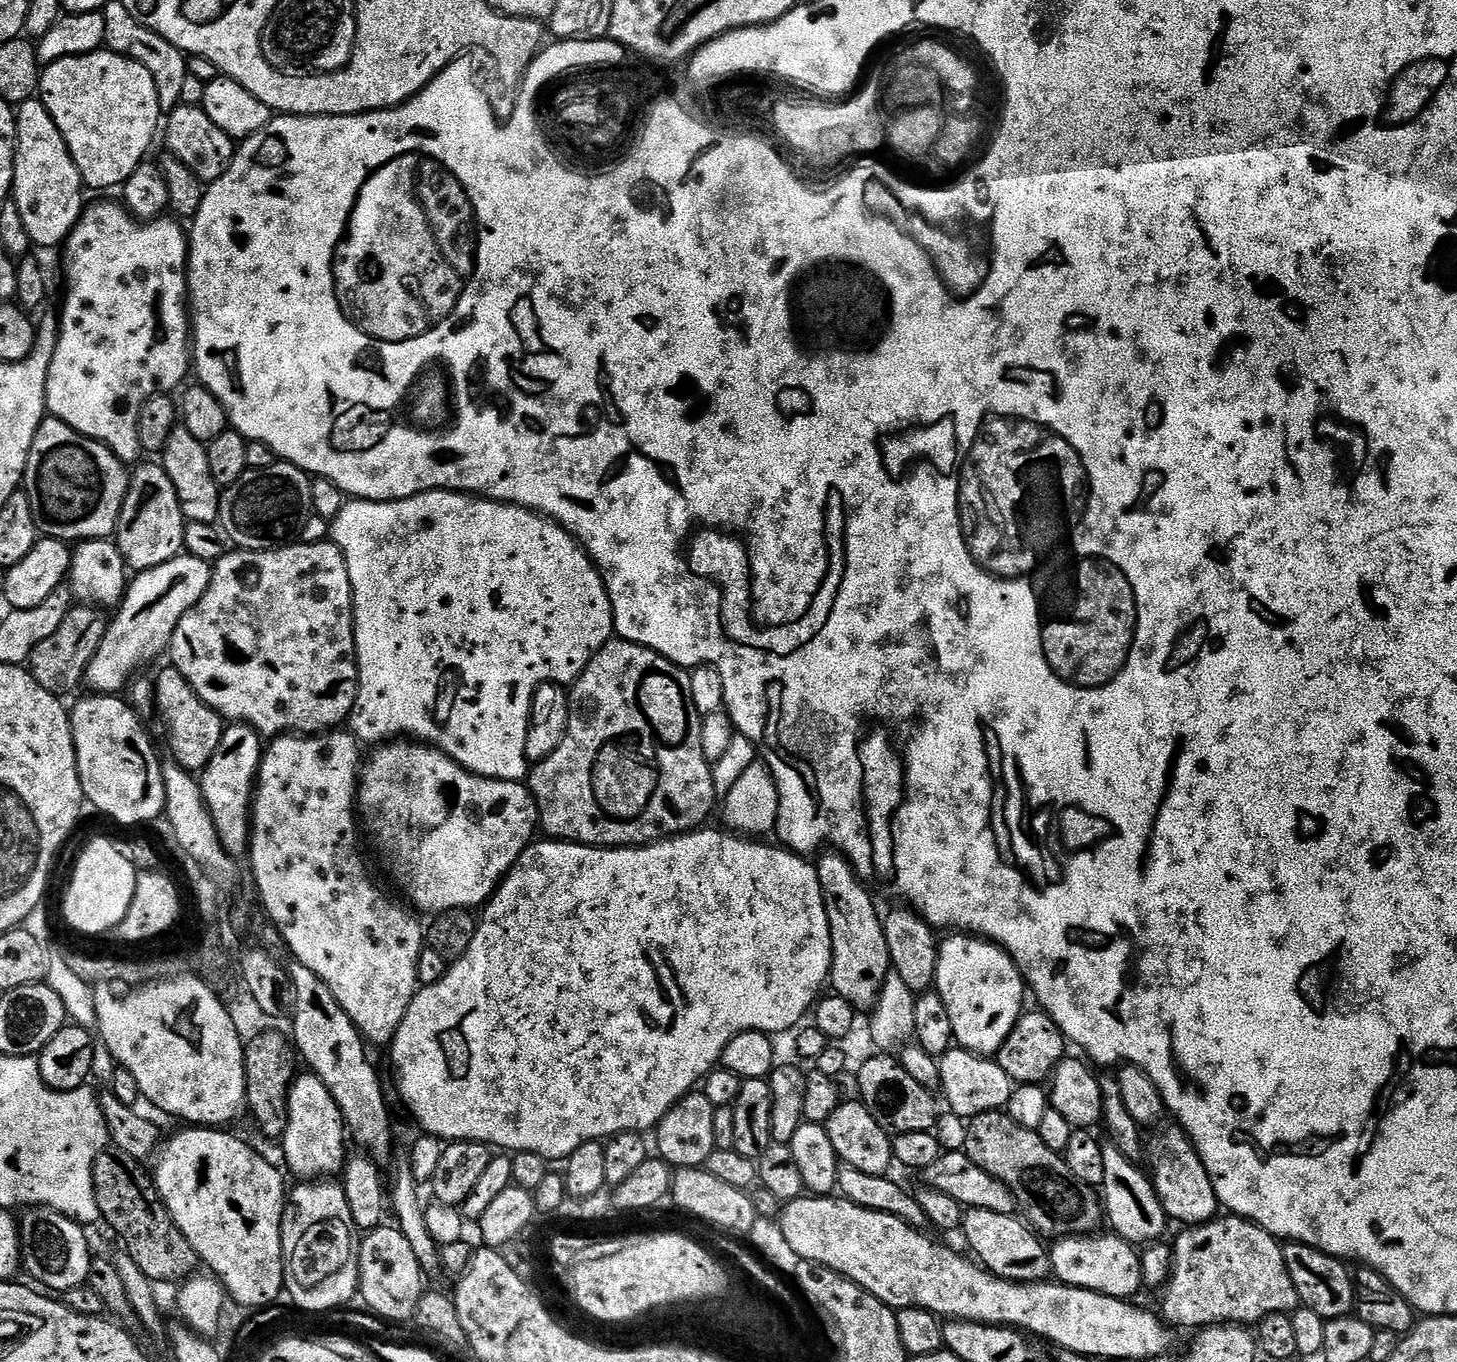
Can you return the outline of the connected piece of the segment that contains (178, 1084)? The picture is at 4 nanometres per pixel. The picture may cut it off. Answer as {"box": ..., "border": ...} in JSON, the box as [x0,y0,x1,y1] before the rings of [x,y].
{"box":[93,976,248,1126],"border":[[[178,976],[169,979],[157,979],[155,982],[144,982],[133,987],[133,992],[125,996],[116,996],[112,988],[96,988],[93,991],[93,1000],[96,1003],[98,1036],[104,1039],[103,1047],[111,1054],[117,1065],[134,1074],[134,1082],[138,1082],[141,1097],[149,1100],[156,1108],[161,1108],[168,1116],[177,1116],[180,1120],[188,1120],[192,1126],[228,1126],[231,1120],[236,1120],[240,1115],[245,1115],[248,1107],[248,1076],[244,1073],[245,1041],[241,1040],[230,1014],[225,1008],[225,1003],[216,994],[211,984],[204,984],[198,976]]]}

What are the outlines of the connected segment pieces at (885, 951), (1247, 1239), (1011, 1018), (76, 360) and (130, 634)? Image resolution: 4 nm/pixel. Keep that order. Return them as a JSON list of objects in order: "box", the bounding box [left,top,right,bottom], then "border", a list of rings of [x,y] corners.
[{"box":[815,850,893,1010],"border":[[[828,850],[821,860],[815,861],[818,882],[822,886],[824,905],[826,906],[826,918],[830,922],[830,942],[832,943],[832,974],[830,977],[830,988],[835,995],[846,998],[852,1007],[857,1010],[875,1009],[877,1000],[880,999],[880,991],[884,983],[888,981],[893,971],[889,947],[886,944],[886,934],[883,933],[884,921],[882,912],[876,909],[872,901],[869,885],[857,877],[852,865],[845,857],[835,850]]]},{"box":[1158,1214,1301,1330],"border":[[[1224,1214],[1207,1224],[1185,1227],[1181,1232],[1184,1233],[1174,1243],[1171,1277],[1162,1292],[1164,1301],[1158,1307],[1165,1324],[1176,1330],[1203,1330],[1221,1324],[1255,1326],[1270,1314],[1292,1314],[1301,1307],[1298,1290],[1294,1290],[1294,1282],[1290,1282],[1290,1270],[1286,1270],[1281,1241],[1252,1221]]]},{"box":[934,934,1026,1058],"border":[[[948,934],[948,936],[939,941],[939,952],[937,954],[936,974],[934,981],[934,990],[942,998],[942,1002],[946,1004],[946,1014],[950,1014],[950,1026],[952,1027],[953,1041],[959,1047],[964,1048],[967,1052],[973,1052],[975,1056],[987,1056],[989,1058],[995,1057],[999,1053],[1000,1048],[1006,1042],[1006,1038],[1010,1038],[1010,1030],[1014,1030],[1014,1026],[1020,1021],[1022,1013],[1025,1011],[1024,992],[1026,996],[1026,985],[1024,983],[1024,976],[1018,970],[1018,966],[1010,958],[1010,954],[1004,948],[999,948],[987,938],[981,938],[971,934]]]},{"box":[44,203,190,466],"border":[[[89,203],[85,207],[84,211],[80,214],[80,220],[72,227],[71,234],[68,235],[68,239],[64,241],[62,245],[62,251],[64,251],[64,276],[68,279],[68,293],[64,296],[64,313],[59,313],[58,321],[60,324],[60,337],[57,342],[57,349],[53,354],[53,362],[48,368],[48,377],[46,378],[46,394],[44,395],[44,403],[46,405],[47,411],[51,413],[55,419],[66,422],[71,426],[75,432],[80,432],[84,436],[88,436],[92,440],[98,441],[100,444],[106,445],[109,450],[112,451],[124,465],[132,466],[141,459],[142,449],[139,444],[139,434],[137,428],[139,426],[139,414],[140,408],[150,399],[152,396],[159,396],[161,394],[172,394],[175,393],[175,388],[179,389],[181,385],[185,383],[184,379],[187,378],[188,372],[190,376],[190,308],[186,303],[188,300],[188,241],[189,237],[175,224],[177,221],[175,219],[168,220],[169,218],[161,218],[159,220],[150,220],[147,222],[141,222],[128,211],[127,208],[121,206],[119,203],[116,204],[92,204]]]},{"box":[83,554,213,694],"border":[[[181,554],[168,562],[137,572],[131,577],[128,590],[124,599],[120,601],[115,609],[112,621],[108,624],[104,636],[99,637],[92,653],[92,661],[84,672],[83,683],[89,684],[91,691],[96,694],[120,694],[129,687],[132,675],[139,670],[143,664],[148,664],[160,651],[167,649],[172,643],[172,635],[185,614],[196,605],[202,598],[202,594],[208,589],[208,583],[212,580],[213,565],[207,560],[196,558],[189,554]]]}]

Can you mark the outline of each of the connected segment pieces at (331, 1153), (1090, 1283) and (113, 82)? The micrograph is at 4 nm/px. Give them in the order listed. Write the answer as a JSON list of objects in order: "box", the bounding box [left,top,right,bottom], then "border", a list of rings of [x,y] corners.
[{"box":[282,1074,346,1182],"border":[[[315,1074],[297,1075],[292,1082],[292,1089],[288,1092],[288,1125],[282,1137],[284,1143],[284,1160],[288,1163],[287,1171],[294,1175],[300,1176],[305,1181],[312,1182],[317,1178],[332,1178],[332,1176],[341,1171],[346,1163],[346,1155],[344,1156],[344,1136],[346,1140],[346,1125],[344,1123],[344,1115],[340,1113],[340,1108],[330,1090],[326,1088],[322,1082],[322,1078],[318,1078]]]},{"box":[1051,1234,1144,1300],"border":[[[1115,1234],[1100,1236],[1065,1236],[1051,1245],[1052,1271],[1055,1279],[1061,1284],[1069,1284],[1075,1288],[1085,1288],[1113,1296],[1119,1300],[1128,1300],[1144,1283],[1141,1257],[1137,1249],[1127,1244],[1124,1239]]]},{"box":[38,50,162,189],"border":[[[101,50],[62,58],[47,65],[40,73],[38,98],[46,106],[50,118],[54,118],[54,126],[58,126],[74,158],[74,166],[78,166],[80,178],[89,189],[119,189],[123,186],[130,178],[130,174],[140,164],[145,163],[147,156],[144,155],[152,148],[156,127],[159,129],[162,124],[158,88],[150,70],[117,52]]]}]

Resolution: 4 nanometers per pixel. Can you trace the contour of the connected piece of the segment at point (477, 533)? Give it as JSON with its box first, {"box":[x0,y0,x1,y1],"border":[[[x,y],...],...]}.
{"box":[330,490,614,781],"border":[[[447,490],[423,492],[405,500],[349,499],[340,513],[330,521],[330,540],[338,545],[344,555],[352,587],[358,683],[350,728],[357,741],[384,742],[389,738],[415,738],[439,748],[475,776],[485,776],[491,780],[523,781],[530,771],[526,742],[532,700],[536,691],[541,684],[571,685],[583,674],[596,651],[614,636],[608,586],[600,575],[600,569],[585,552],[580,541],[573,538],[555,520],[549,520],[539,512],[531,512],[529,508],[504,504],[501,500],[486,500],[483,496],[473,496],[466,492]]]}

